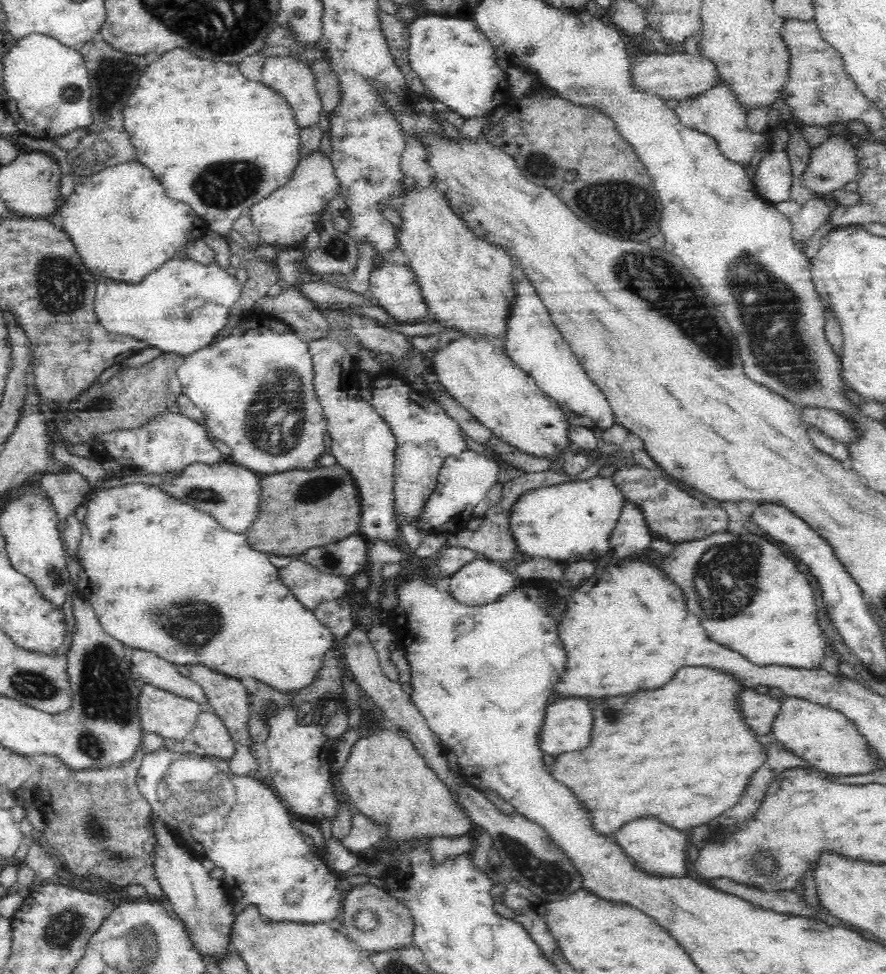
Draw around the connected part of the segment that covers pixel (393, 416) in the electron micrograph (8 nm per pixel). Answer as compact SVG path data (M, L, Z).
M383 371L373 377L371 391L373 393L371 406L390 425L396 437L395 493L393 494L395 513L400 518L398 520L400 524L404 520L410 520L414 524L416 518L420 516L420 510L423 510L428 496L434 492L435 486L438 484L444 459L452 455L459 455L461 451L468 449L464 432L461 426L434 399L414 389L413 385L407 380L396 378L388 371Z

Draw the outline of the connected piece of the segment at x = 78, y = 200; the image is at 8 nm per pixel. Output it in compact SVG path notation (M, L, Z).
M138 160L115 164L96 174L79 177L74 192L59 209L59 214L62 215L64 230L76 245L81 261L92 270L90 273L93 276L110 274L106 278L129 284L140 282L144 274L148 276L152 270L158 270L164 262L173 259L176 252L185 250L186 245L196 236L200 237L198 229L194 227L197 215L194 209L182 201L170 198L152 170L148 170Z

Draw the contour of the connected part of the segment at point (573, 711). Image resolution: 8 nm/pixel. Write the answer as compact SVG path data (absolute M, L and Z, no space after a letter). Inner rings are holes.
M563 698L553 700L545 708L545 722L542 723L541 734L538 735L542 753L557 756L584 750L592 740L594 726L593 710L585 698Z

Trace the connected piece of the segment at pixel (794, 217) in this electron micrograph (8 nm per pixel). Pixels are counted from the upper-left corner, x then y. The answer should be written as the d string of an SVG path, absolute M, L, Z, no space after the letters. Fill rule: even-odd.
M792 199L775 203L775 207L788 217L792 225L792 236L799 245L817 232L831 214L830 206L821 199L808 199L808 202L799 203Z

